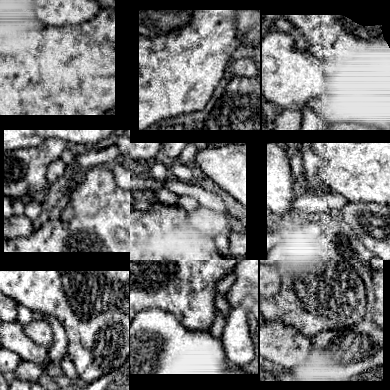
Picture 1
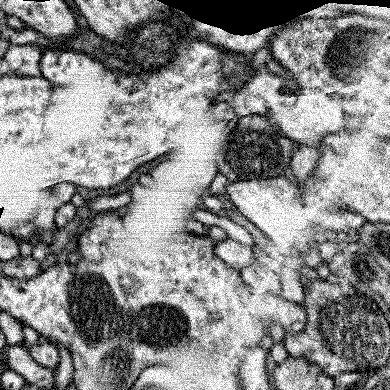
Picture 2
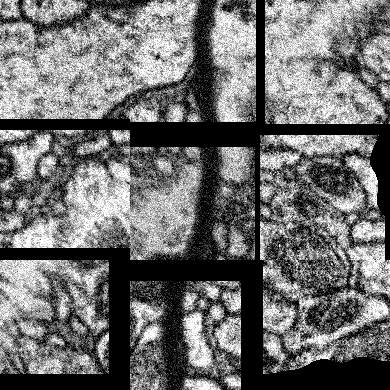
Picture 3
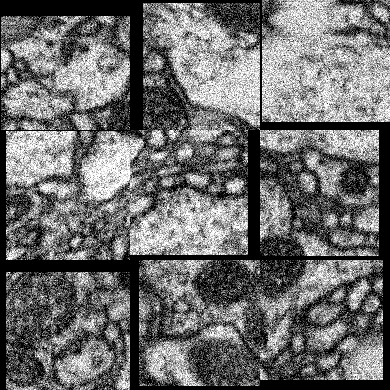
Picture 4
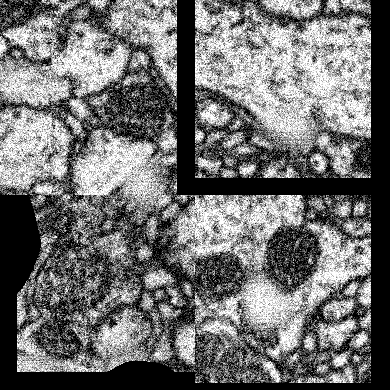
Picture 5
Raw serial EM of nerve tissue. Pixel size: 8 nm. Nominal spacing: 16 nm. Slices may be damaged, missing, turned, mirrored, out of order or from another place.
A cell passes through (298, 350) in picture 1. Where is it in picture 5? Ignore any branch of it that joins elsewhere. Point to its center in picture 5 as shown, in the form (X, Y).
(128, 328)

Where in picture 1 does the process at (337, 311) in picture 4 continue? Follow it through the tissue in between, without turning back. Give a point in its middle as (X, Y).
(40, 331)

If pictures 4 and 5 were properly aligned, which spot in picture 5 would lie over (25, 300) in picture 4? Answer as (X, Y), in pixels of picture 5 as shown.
(59, 274)

